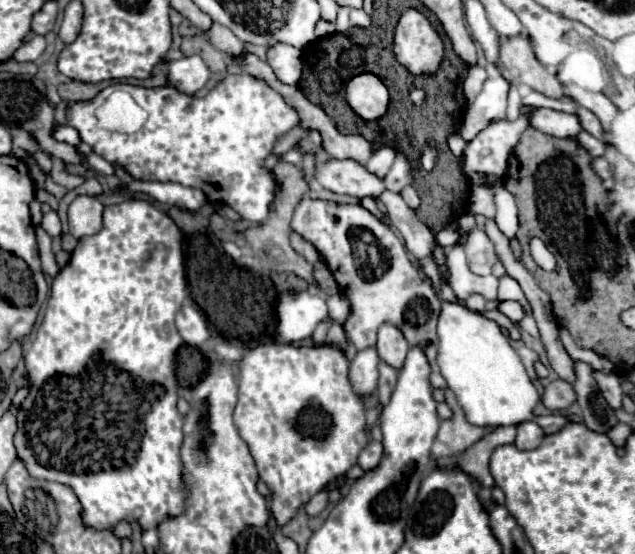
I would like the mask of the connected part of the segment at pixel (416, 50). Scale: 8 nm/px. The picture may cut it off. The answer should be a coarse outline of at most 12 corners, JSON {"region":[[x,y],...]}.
{"region":[[400,18],[394,54],[412,74],[434,74],[444,48],[434,30]]}

